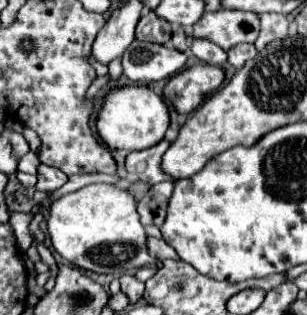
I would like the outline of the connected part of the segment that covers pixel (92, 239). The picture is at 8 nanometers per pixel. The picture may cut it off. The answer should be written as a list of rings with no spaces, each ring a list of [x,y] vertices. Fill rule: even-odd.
[[[90,184],[62,196],[52,204],[48,218],[48,232],[56,252],[70,264],[98,274],[118,276],[118,270],[150,266],[154,260],[148,254],[146,230],[140,224],[136,204],[136,198],[128,190],[114,184]]]

